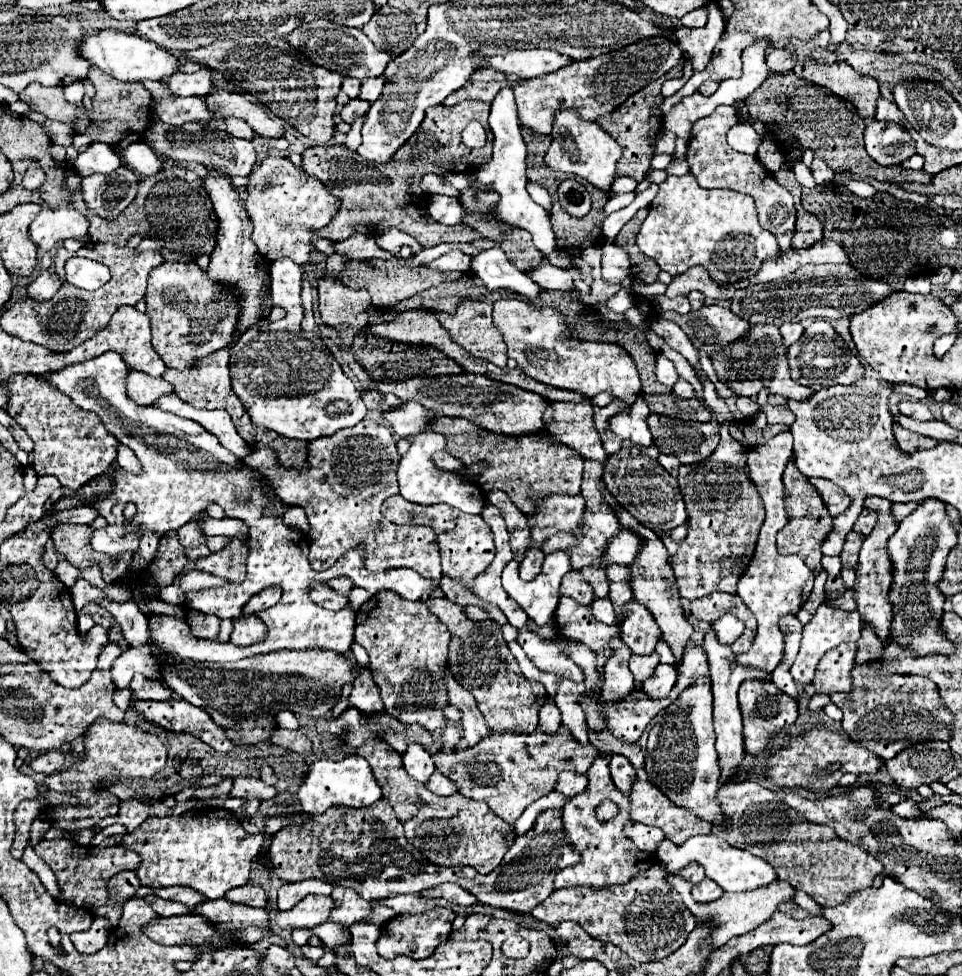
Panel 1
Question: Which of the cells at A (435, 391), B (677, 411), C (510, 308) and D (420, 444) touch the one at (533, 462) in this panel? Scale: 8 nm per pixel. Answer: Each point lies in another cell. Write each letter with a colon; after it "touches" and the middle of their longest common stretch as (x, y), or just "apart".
A: touches (484, 427)
B: apart
C: apart
D: touches (443, 434)

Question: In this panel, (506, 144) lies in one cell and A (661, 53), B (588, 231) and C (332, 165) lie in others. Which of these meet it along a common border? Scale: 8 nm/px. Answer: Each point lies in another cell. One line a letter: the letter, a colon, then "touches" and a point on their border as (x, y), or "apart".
A: touches (516, 108)
B: touches (553, 231)
C: touches (488, 123)

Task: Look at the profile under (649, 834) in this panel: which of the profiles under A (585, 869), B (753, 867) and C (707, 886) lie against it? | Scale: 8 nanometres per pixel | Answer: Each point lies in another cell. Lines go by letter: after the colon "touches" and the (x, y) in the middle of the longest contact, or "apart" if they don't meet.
A: touches (634, 842)
B: touches (657, 847)
C: apart

